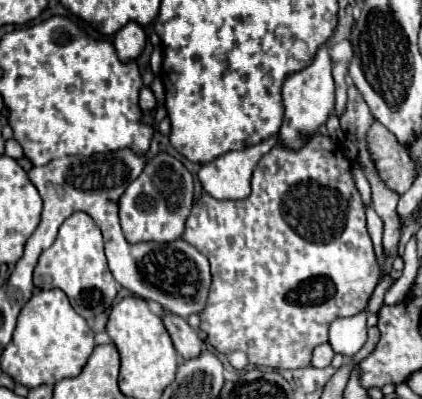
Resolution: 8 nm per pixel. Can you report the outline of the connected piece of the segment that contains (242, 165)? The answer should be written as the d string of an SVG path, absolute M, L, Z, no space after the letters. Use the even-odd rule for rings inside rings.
M278 134L252 147L230 151L202 165L198 179L214 199L246 199L250 195L250 179L258 161L278 142Z

